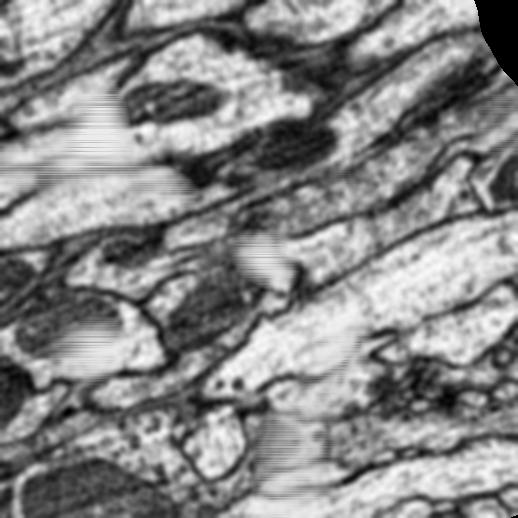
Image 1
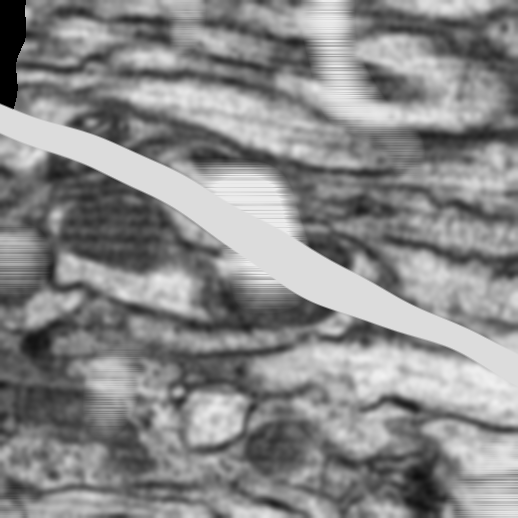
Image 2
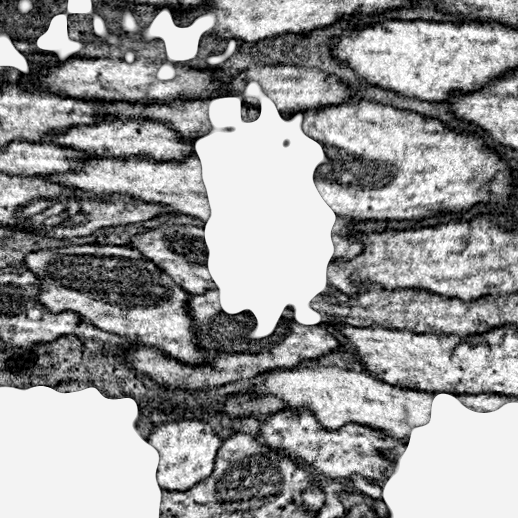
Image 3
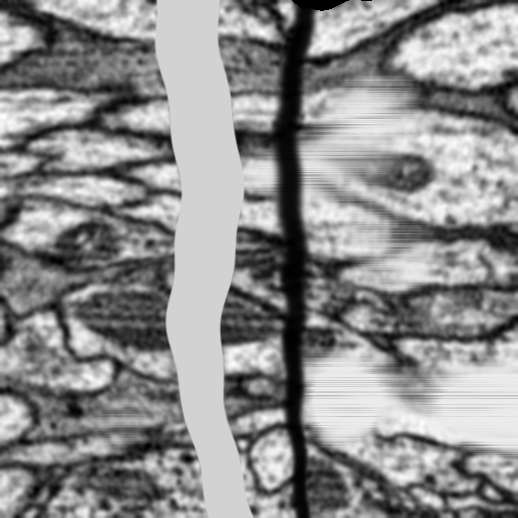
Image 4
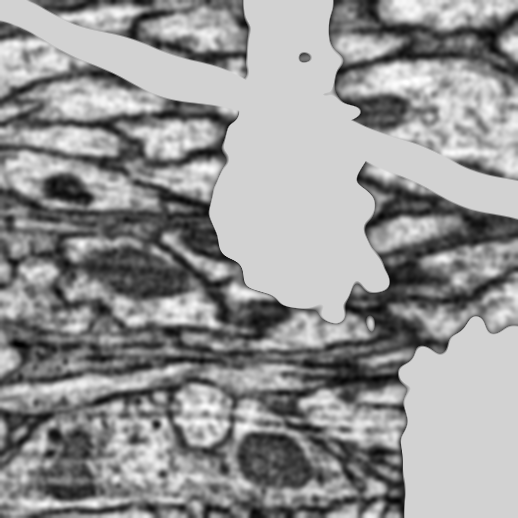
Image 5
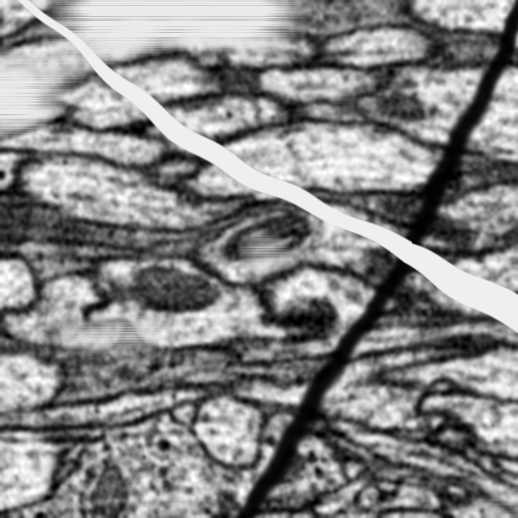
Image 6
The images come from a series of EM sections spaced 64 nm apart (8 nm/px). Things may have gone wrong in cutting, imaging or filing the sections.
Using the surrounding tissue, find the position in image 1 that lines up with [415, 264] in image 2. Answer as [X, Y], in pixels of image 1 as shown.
[330, 240]

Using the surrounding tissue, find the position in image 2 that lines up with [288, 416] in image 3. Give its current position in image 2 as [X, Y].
[327, 389]

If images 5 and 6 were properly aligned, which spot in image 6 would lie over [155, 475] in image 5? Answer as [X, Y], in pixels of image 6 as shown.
[178, 491]

